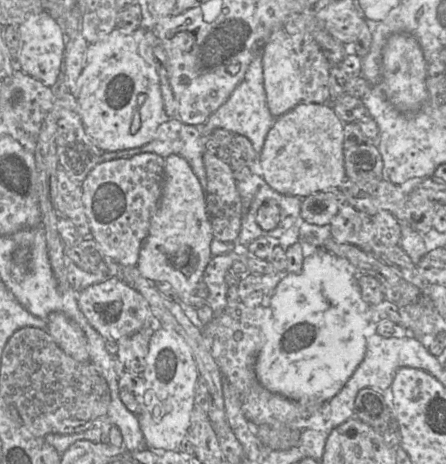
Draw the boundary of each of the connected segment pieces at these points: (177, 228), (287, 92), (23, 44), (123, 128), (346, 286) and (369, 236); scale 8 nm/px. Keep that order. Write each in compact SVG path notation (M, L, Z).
M182 156L165 158L165 176L157 209L151 219L137 263L141 275L153 283L168 282L183 301L183 311L190 321L203 330L197 308L191 304L196 286L203 280L204 271L212 258L214 236L206 209L206 194L190 164Z
M275 29L261 50L266 102L274 118L292 110L302 100L302 82L291 39L283 29Z
M47 12L28 16L19 26L20 52L16 59L19 69L40 80L44 85L55 85L65 57L66 37L62 22L55 20Z
M142 26L134 32L122 32L115 28L102 40L88 46L86 62L79 78L77 100L85 131L94 145L103 152L141 147L154 138L157 128L163 121L170 119L164 112L158 72L141 54L141 40L146 30Z
M323 248L304 257L299 273L288 273L268 299L271 317L264 324L265 343L254 365L258 381L267 390L300 402L328 402L352 376L366 353L370 305L361 297L358 273L346 259Z
M345 203L328 224L330 235L340 243L350 243L372 252L379 244L371 216Z

